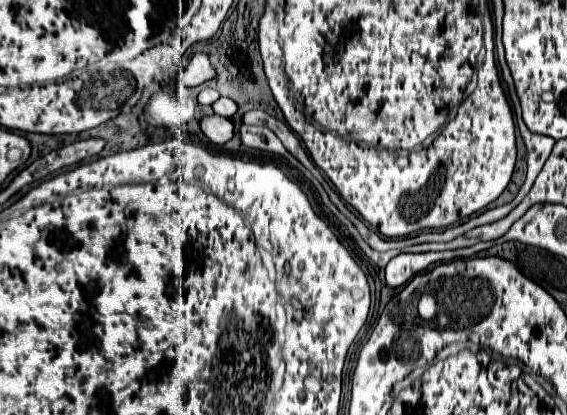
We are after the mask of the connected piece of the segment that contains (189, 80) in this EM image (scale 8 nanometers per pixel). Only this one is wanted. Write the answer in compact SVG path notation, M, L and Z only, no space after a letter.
M196 53L190 59L190 63L186 65L186 69L182 71L178 85L196 87L196 85L202 85L202 83L214 79L214 75L216 73L214 73L214 69L212 69L212 65L208 61L208 55L206 53Z

